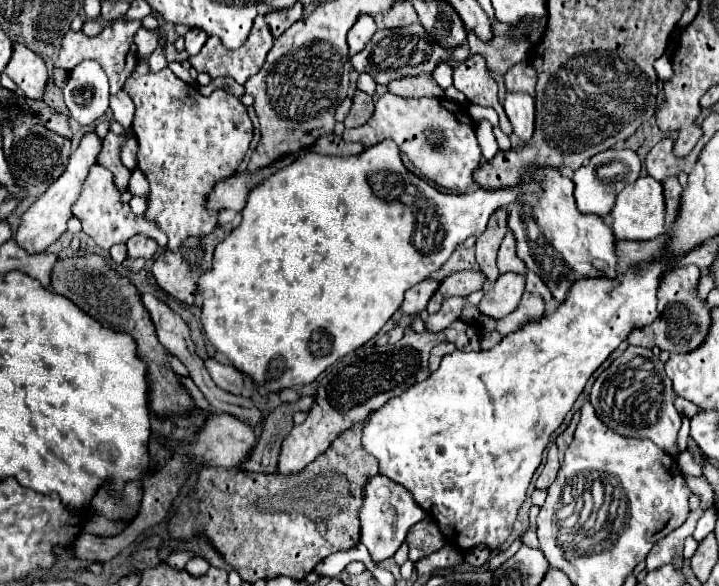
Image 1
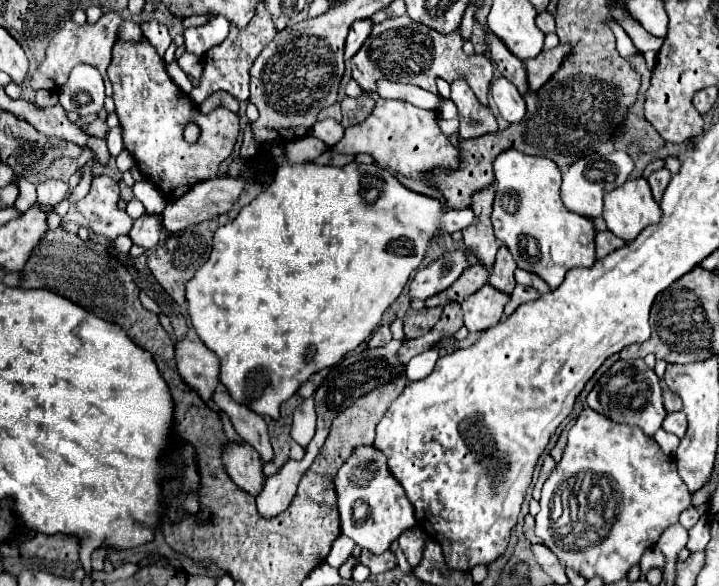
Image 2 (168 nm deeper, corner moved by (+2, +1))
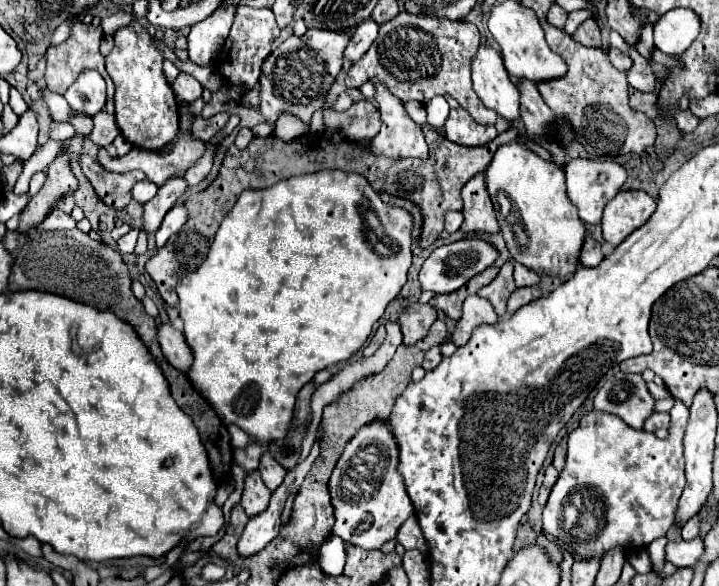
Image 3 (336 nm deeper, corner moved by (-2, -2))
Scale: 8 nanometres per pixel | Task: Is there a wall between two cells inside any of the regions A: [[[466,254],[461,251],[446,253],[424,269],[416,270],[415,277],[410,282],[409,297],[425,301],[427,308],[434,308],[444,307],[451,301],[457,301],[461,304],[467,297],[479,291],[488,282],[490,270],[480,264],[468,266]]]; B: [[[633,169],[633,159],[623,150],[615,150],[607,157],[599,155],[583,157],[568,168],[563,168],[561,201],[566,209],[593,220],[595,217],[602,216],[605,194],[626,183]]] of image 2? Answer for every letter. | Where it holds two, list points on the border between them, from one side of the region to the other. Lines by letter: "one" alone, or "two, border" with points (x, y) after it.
A: two, border (467, 265), (448, 287), (424, 300)
B: one

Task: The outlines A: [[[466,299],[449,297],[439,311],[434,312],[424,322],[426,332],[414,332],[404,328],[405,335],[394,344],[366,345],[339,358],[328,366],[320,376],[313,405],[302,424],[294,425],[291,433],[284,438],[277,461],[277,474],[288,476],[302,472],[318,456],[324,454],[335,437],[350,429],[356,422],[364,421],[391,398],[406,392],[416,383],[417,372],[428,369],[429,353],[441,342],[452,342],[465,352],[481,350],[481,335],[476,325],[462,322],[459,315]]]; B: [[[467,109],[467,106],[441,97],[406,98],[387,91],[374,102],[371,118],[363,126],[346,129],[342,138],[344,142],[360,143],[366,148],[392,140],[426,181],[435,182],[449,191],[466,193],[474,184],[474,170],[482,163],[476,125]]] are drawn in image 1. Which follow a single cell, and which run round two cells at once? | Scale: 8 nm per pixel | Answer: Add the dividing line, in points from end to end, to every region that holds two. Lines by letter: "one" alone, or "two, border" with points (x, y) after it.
A: two, border (458, 319), (436, 332), (426, 331)
B: one

